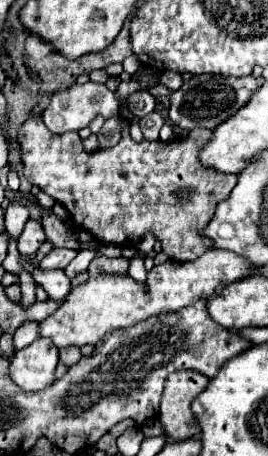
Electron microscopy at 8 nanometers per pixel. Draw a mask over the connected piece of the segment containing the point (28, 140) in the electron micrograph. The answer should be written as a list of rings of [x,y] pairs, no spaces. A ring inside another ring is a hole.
[[[33,117],[33,119],[27,119],[21,129],[19,129],[19,141],[21,141],[21,163],[23,163],[23,175],[27,177],[27,181],[31,185],[37,185],[43,193],[51,195],[55,201],[59,201],[61,205],[65,205],[65,209],[69,211],[73,223],[85,231],[89,231],[91,235],[95,235],[101,243],[107,243],[107,245],[119,245],[119,247],[137,247],[139,241],[143,239],[145,233],[153,233],[157,241],[161,241],[161,247],[163,247],[163,253],[169,255],[169,259],[173,261],[179,261],[179,263],[185,263],[185,261],[195,261],[197,257],[201,257],[203,253],[211,251],[213,249],[213,243],[209,241],[209,237],[205,237],[201,233],[201,229],[205,229],[205,225],[211,221],[213,213],[215,213],[215,205],[223,199],[229,197],[231,189],[235,187],[237,183],[237,175],[231,175],[231,173],[217,173],[215,169],[205,169],[205,165],[201,165],[199,161],[199,153],[203,149],[203,145],[209,141],[211,137],[211,129],[193,129],[189,131],[189,135],[185,139],[173,139],[173,141],[135,141],[131,139],[129,135],[129,125],[123,123],[121,125],[121,141],[115,145],[115,147],[109,147],[109,149],[97,149],[97,151],[85,151],[83,145],[81,145],[81,137],[77,133],[63,133],[63,135],[53,135],[49,129],[45,129],[45,123],[39,119],[39,117]]]

